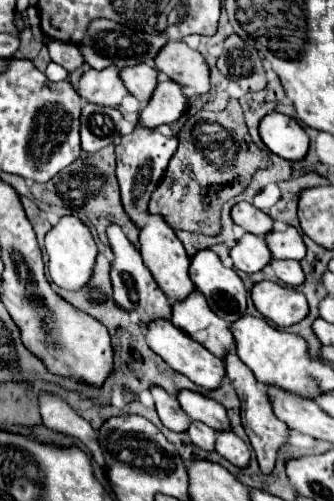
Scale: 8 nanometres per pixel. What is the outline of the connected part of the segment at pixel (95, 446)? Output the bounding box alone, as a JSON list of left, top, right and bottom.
[41,394,105,468]

